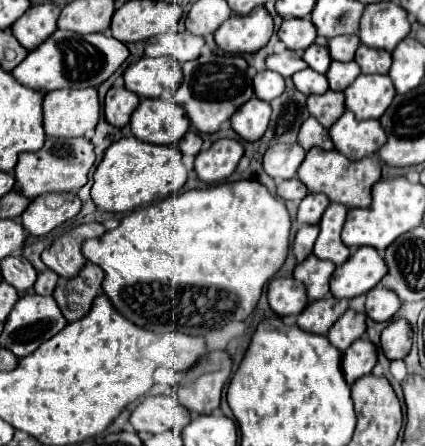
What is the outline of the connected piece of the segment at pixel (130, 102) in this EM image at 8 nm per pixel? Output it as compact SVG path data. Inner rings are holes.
M111 87L105 97L105 121L113 127L125 127L139 105L139 95L125 87Z

